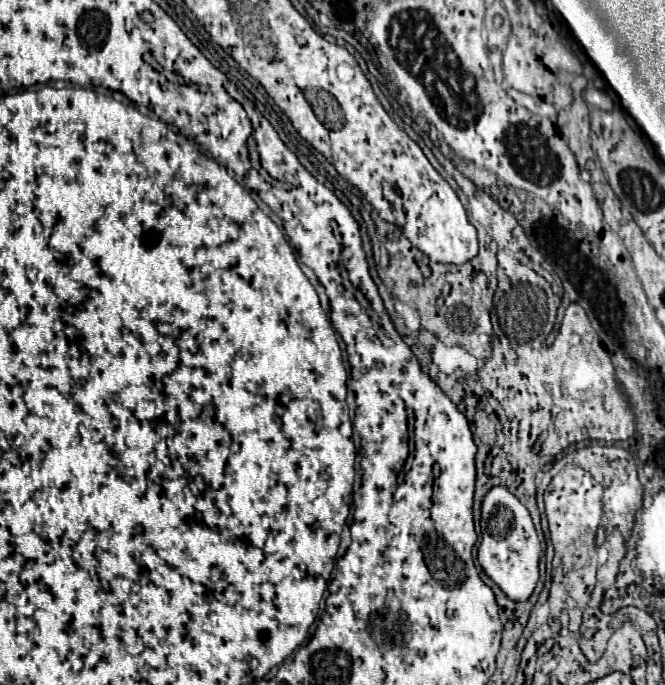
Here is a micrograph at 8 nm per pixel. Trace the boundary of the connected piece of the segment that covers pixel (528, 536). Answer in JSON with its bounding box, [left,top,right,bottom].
[478,486,540,602]

